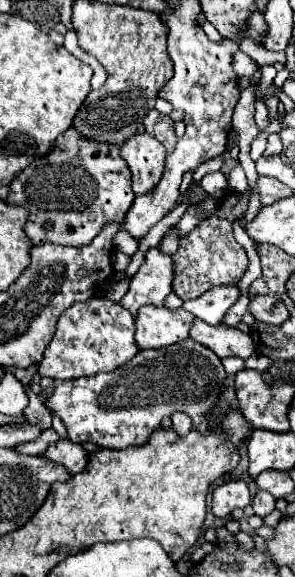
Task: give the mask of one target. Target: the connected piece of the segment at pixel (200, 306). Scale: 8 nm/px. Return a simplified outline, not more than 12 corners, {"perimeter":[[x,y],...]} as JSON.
{"perimeter":[[218,286],[182,308],[208,324],[222,324],[238,300],[236,286]]}

